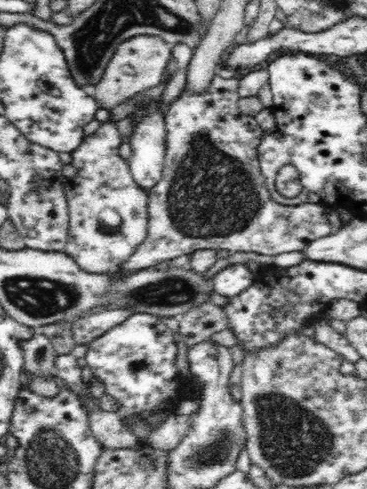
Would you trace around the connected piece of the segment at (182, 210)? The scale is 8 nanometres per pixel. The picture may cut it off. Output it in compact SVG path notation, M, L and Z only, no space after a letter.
M215 74L205 92L192 94L190 90L184 90L177 100L167 104L164 111L166 153L162 177L155 186L147 190L147 238L115 272L129 275L139 270L161 267L167 260L197 250L221 249L233 254L252 252L277 256L279 253L303 251L311 242L335 231L322 204L303 203L287 207L271 197L257 156L257 146L263 138L264 130L255 117L243 114L240 109L238 84L239 79L235 77L225 79Z

